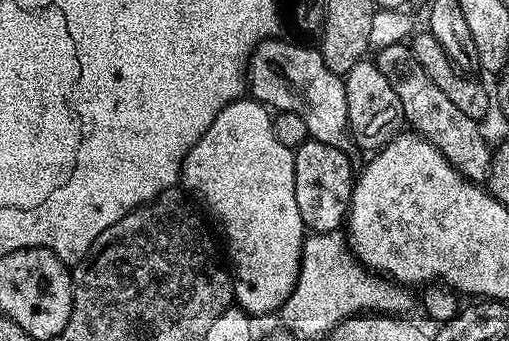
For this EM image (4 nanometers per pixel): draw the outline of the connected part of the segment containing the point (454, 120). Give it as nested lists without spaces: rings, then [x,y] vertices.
[[[406,43],[378,49],[374,61],[389,78],[389,86],[397,90],[404,121],[418,135],[426,137],[431,144],[437,146],[449,163],[454,164],[467,179],[472,180],[475,177],[475,164],[487,164],[493,155],[492,145],[487,145],[487,140],[479,129],[480,121],[469,118],[469,114],[461,114],[461,110],[457,110],[457,106],[449,102],[449,97],[439,89],[437,82],[433,82],[433,78],[429,78],[429,74],[421,70],[421,62],[417,62]]]

